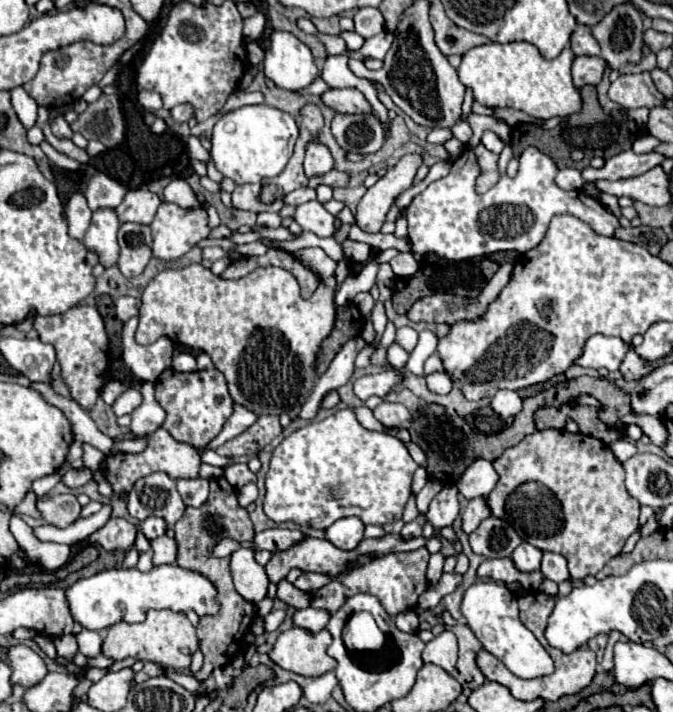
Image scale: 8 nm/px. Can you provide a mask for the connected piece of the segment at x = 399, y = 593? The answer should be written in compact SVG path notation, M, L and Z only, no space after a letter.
M419 548L415 552L387 554L383 558L373 558L371 562L367 562L355 570L349 570L345 574L341 574L337 580L323 586L319 590L319 596L325 602L323 606L333 614L345 604L347 598L351 598L359 592L367 592L381 602L381 606L385 608L385 612L389 616L397 616L399 612L413 610L417 604L417 598L427 590L427 578L425 578L427 562L429 562L429 550L427 548Z

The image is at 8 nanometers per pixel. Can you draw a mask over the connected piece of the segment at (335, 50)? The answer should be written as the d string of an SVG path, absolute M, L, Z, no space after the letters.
M319 36L321 40L323 40L323 44L327 46L327 52L329 54L347 54L347 50L345 50L345 42L343 42L343 38L339 38L339 36Z

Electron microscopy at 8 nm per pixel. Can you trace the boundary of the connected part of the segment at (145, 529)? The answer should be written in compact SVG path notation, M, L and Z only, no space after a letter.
M151 516L151 518L141 522L141 532L145 534L147 540L155 540L157 536L163 536L167 532L167 524L165 524L165 520Z

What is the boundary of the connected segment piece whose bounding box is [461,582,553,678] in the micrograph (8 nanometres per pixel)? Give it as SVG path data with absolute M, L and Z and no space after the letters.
M475 582L467 588L461 612L467 618L469 628L483 644L487 652L491 652L497 660L501 660L515 676L519 678L541 678L553 672L553 660L545 652L545 648L537 642L531 630L527 630L519 620L517 596L501 582Z

